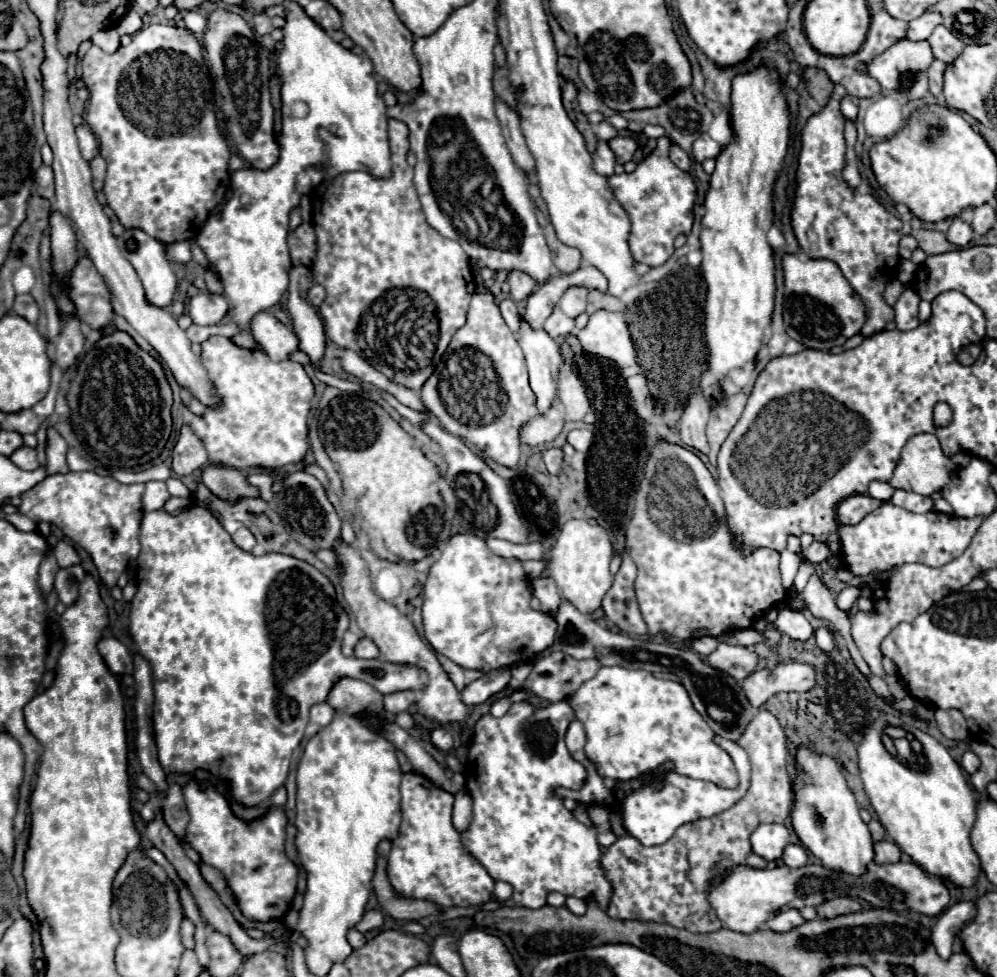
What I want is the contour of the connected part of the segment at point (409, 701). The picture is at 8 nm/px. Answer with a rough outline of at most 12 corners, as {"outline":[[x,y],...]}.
{"outline":[[414,691],[384,695],[390,713],[408,711],[416,701]]}

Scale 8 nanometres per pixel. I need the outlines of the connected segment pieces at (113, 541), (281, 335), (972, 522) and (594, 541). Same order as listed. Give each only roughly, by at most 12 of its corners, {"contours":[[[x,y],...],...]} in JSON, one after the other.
{"contours":[[[56,473],[18,511],[90,553],[112,589],[140,553],[142,483]],[[270,311],[252,317],[252,335],[272,361],[298,349],[294,331]],[[886,501],[840,525],[856,577],[902,563],[942,567],[980,517],[918,515]],[[572,519],[546,569],[564,599],[594,613],[614,579],[600,525]]]}

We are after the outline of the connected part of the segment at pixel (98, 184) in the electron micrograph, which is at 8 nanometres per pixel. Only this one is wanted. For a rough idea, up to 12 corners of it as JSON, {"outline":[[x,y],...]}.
{"outline":[[96,155],[90,161],[94,189],[102,191],[106,161]]}

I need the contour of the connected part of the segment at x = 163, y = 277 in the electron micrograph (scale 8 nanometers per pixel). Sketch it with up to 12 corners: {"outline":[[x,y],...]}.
{"outline":[[140,229],[118,237],[146,301],[168,307],[176,275],[164,243]]}

